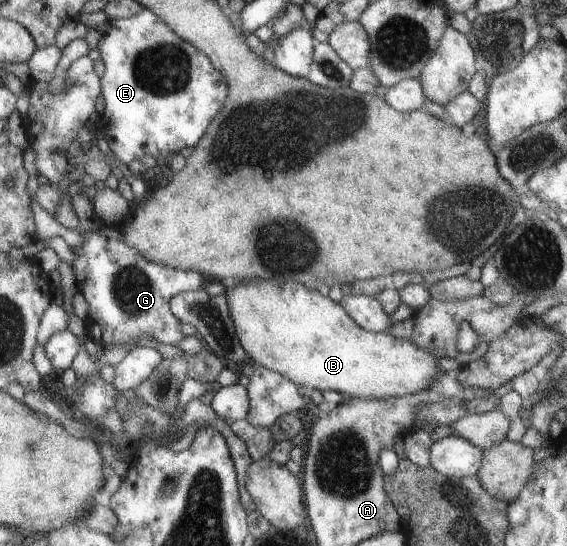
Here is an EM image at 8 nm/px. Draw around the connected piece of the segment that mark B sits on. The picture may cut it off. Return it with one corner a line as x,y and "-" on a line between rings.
233,281
226,283
223,293
233,329
251,364
277,372
297,387
334,390
349,398
386,398
420,392
428,388
439,374
436,357
428,350
414,346
409,339
360,328
350,320
350,315
342,310
340,303
318,294
316,290
308,290
298,282

